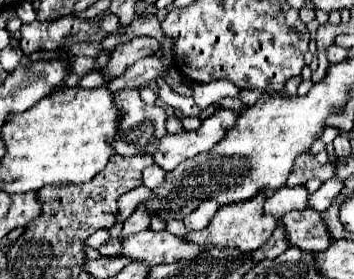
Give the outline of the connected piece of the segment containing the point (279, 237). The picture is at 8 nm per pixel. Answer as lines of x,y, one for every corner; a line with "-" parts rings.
277,227
277,229
273,231
273,235
267,239
267,243
265,243
261,249
257,249
257,251
251,253
251,259
253,259
255,263
259,263
259,261
263,261
263,259
275,259
275,257
279,257
287,247
289,247
289,245
287,245
285,233
283,233
281,227

